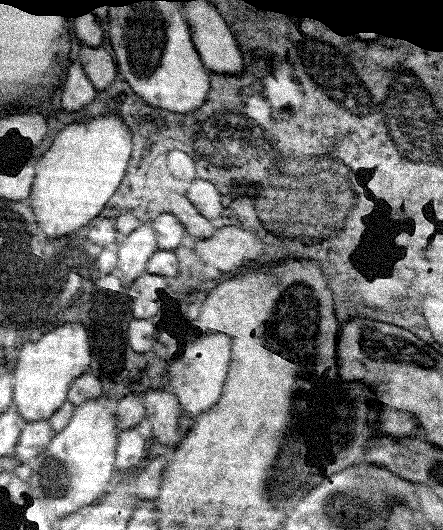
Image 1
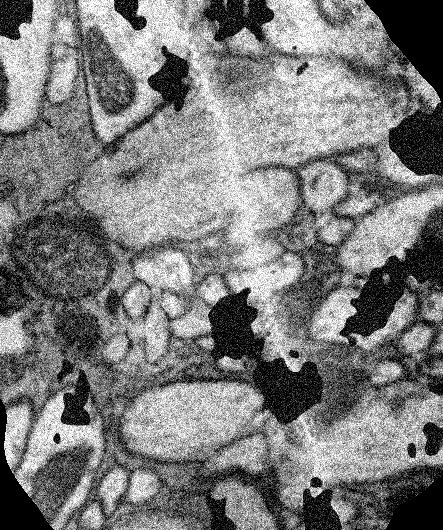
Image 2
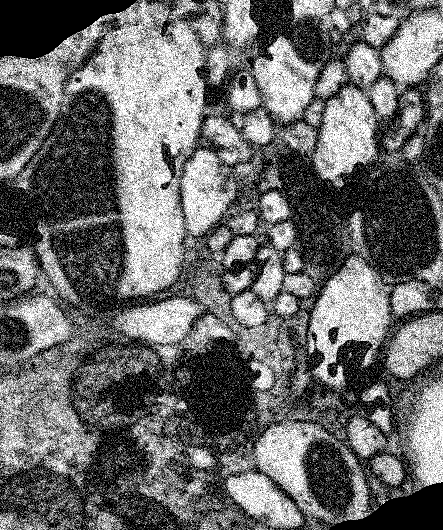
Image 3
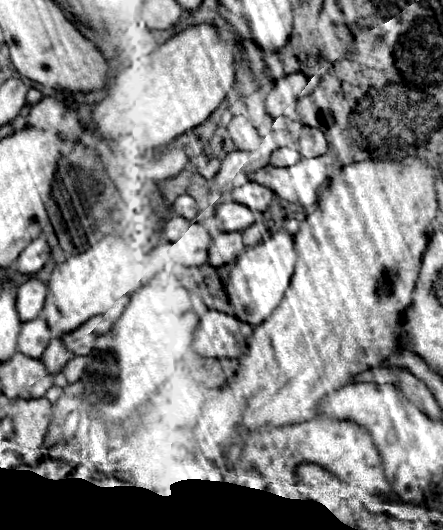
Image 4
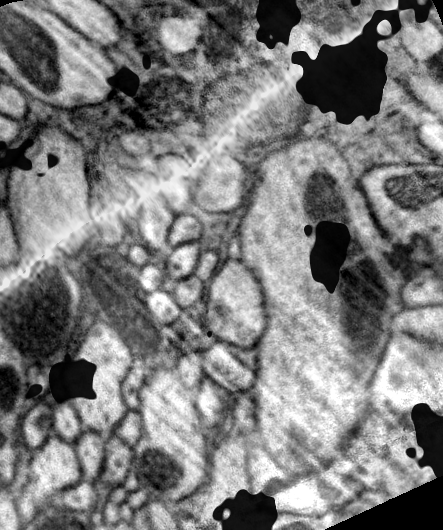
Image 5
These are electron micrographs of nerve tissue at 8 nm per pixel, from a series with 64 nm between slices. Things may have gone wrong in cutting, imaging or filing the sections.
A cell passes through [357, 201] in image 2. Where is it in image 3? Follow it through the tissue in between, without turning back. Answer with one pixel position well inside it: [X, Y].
[244, 96]

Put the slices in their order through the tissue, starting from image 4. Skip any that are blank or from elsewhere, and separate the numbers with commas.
4, 2, 5, 1, 3

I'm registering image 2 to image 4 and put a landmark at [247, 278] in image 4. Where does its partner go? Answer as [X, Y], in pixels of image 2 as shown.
[261, 212]

